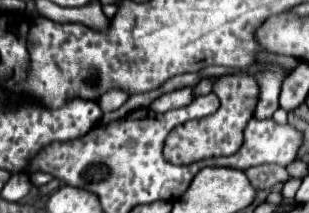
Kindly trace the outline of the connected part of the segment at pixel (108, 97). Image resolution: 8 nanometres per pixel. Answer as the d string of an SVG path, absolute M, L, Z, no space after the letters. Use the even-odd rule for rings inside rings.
M110 88L110 90L106 90L100 96L100 104L102 104L104 112L112 112L112 110L118 110L128 98L130 98L130 94L126 90L122 90L122 88Z

